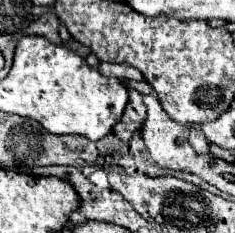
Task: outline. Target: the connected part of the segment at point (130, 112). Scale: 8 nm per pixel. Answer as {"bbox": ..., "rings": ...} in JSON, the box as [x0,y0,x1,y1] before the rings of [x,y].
{"bbox":[113,88,147,142],"rings":[[[129,88],[129,106],[125,108],[125,114],[121,116],[121,120],[117,122],[117,126],[113,128],[113,132],[123,142],[129,142],[131,136],[143,128],[145,116],[147,116],[147,110],[145,110],[145,104],[143,104],[141,94],[137,90]]]}

